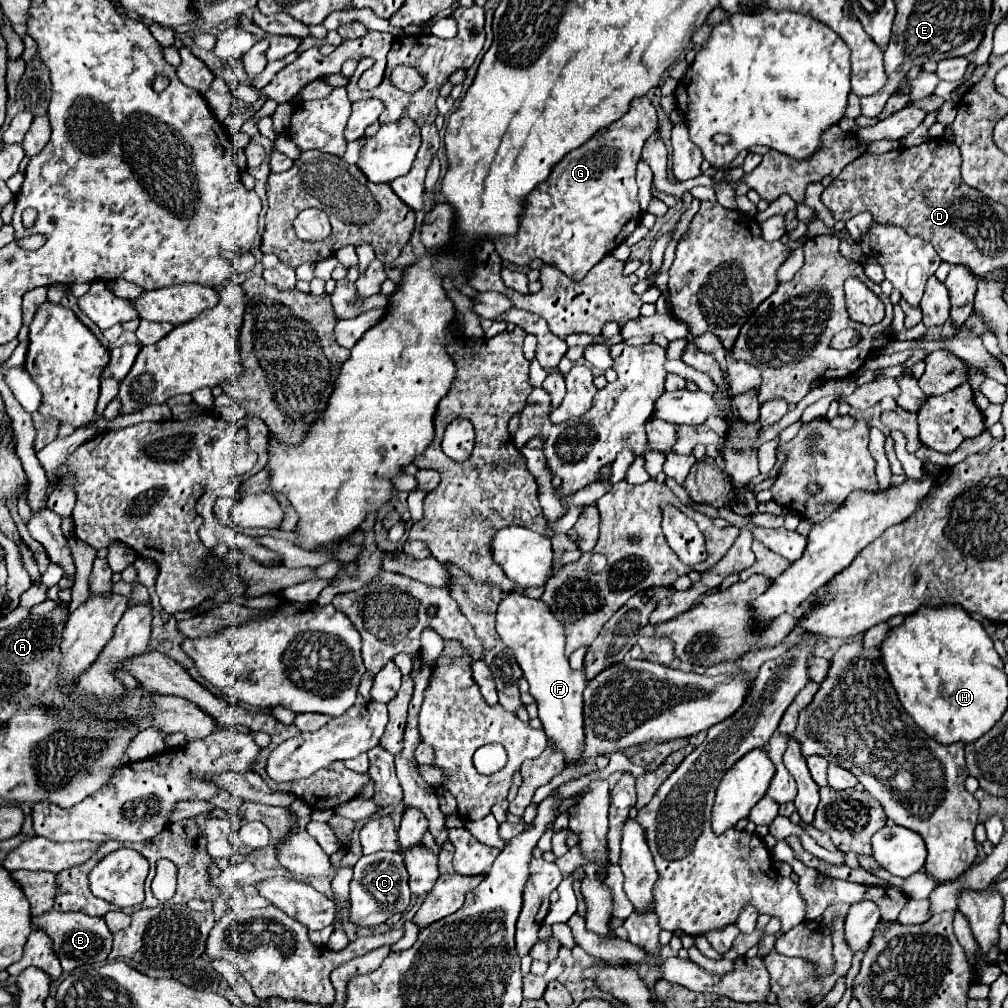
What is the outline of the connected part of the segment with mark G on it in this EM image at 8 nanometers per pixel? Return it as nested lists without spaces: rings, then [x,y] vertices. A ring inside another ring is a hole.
[[[638,97],[620,121],[614,121],[582,147],[570,151],[556,165],[548,181],[540,183],[528,195],[520,233],[494,241],[500,257],[518,265],[530,265],[534,259],[540,259],[558,267],[572,279],[582,279],[592,265],[624,243],[640,223],[642,211],[636,197],[636,165],[644,143],[656,127],[654,105],[648,97]]]

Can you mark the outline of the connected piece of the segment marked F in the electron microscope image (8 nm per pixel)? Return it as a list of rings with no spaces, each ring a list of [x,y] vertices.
[[[510,591],[504,595],[504,599],[498,605],[496,631],[498,631],[500,639],[504,641],[504,645],[508,645],[514,651],[516,661],[518,661],[520,669],[524,671],[526,681],[530,683],[530,695],[538,703],[538,717],[544,723],[544,733],[548,735],[550,741],[554,741],[554,745],[558,749],[564,751],[566,763],[576,761],[576,757],[580,757],[580,749],[584,749],[582,691],[586,685],[586,677],[580,671],[572,671],[568,665],[568,659],[564,657],[564,627],[560,625],[560,621],[556,621],[556,617],[548,609],[548,605],[544,605],[542,599],[530,599],[528,595],[520,593],[520,591]]]

